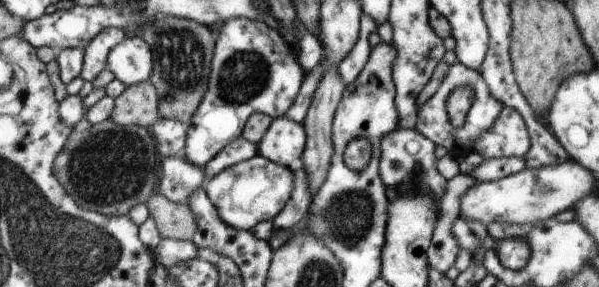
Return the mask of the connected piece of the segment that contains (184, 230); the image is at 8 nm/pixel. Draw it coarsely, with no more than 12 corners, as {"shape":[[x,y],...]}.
{"shape":[[152,193],[146,211],[160,239],[190,241],[194,219],[184,203]]}

